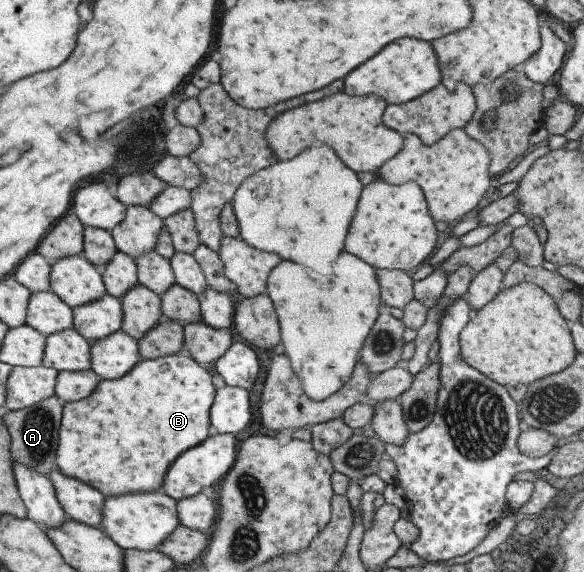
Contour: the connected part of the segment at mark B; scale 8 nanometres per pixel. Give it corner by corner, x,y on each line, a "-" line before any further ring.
181,348
175,354
162,356
154,359
139,359
137,364
131,368
125,376
116,379
100,379
95,385
93,392
78,401
69,401
63,404
60,423
57,432
55,464
56,467
68,477
75,477
77,480
83,481
90,487
96,488
104,497
117,496
127,493
151,492
157,490
161,486
163,480
163,472
167,470
167,466
171,464
171,460
175,456
179,456
183,450
191,448
203,442
207,436
207,428
209,428
210,420
207,418
208,412
214,397
216,389
213,387
210,378
209,367
196,363
187,352

